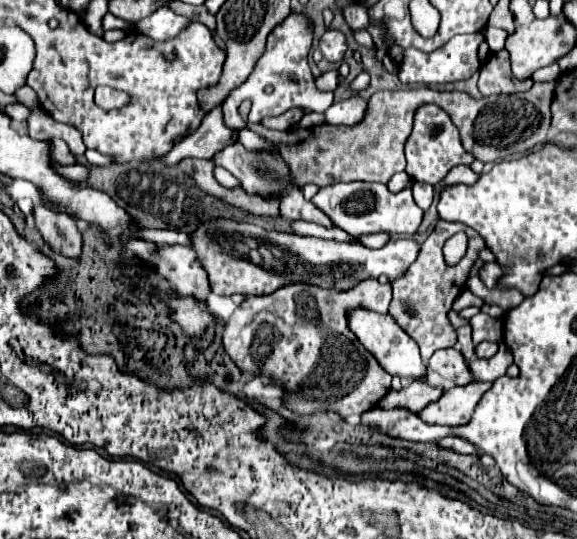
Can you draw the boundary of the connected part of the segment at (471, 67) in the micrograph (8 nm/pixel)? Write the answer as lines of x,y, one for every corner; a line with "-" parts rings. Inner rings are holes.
471,33
471,35
455,35
451,41
447,41
443,47
439,47
433,53
421,53
419,49
401,49
393,47
391,57
399,65
399,79
401,83
451,83
451,81
461,81
469,79
477,69
479,69
479,59
477,59
477,49
483,43
481,33

